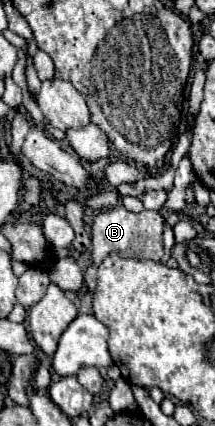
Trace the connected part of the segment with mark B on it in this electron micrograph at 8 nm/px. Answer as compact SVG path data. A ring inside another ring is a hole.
M117 205L111 211L103 211L95 217L91 225L91 259L93 265L85 271L85 285L89 291L95 289L97 281L97 267L103 263L103 259L109 253L117 253L119 257L135 257L135 259L151 259L161 261L163 259L163 225L165 217L159 211L143 211L143 213L131 213L123 205Z

